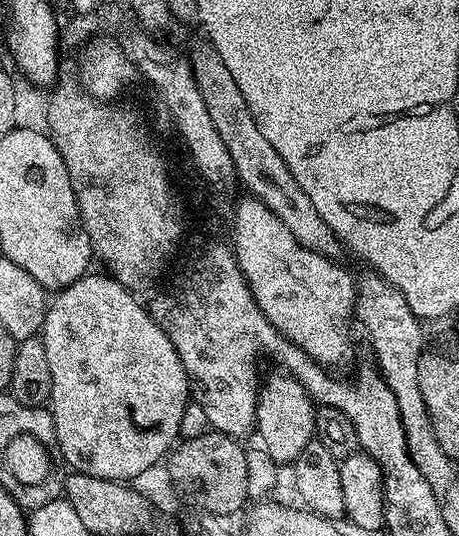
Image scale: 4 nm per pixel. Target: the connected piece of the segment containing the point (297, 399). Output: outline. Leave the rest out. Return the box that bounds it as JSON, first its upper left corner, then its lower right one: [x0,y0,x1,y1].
[254,371,317,463]

